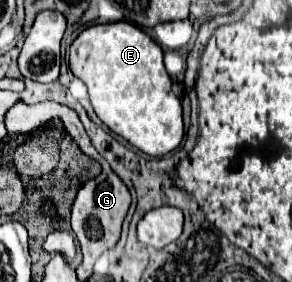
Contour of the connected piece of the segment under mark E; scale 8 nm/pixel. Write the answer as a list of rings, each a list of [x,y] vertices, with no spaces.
[[[127,21],[91,25],[79,33],[69,49],[69,67],[87,89],[97,117],[135,149],[161,157],[183,141],[181,101],[171,91],[161,47]]]

